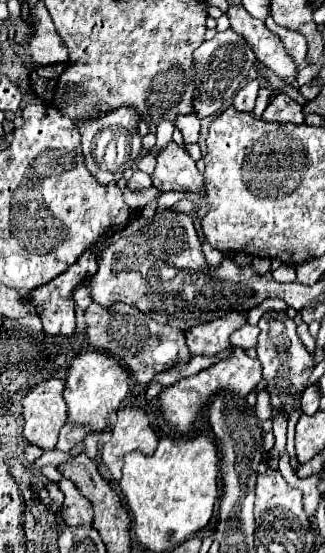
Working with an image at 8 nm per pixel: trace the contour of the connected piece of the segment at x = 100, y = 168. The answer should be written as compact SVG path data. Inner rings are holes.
M115 108L101 118L77 120L75 124L81 132L85 164L91 170L91 174L97 176L99 182L109 184L111 180L119 180L123 176L123 172L133 166L133 162L141 150L141 136L137 132L139 114L131 112L129 108Z

